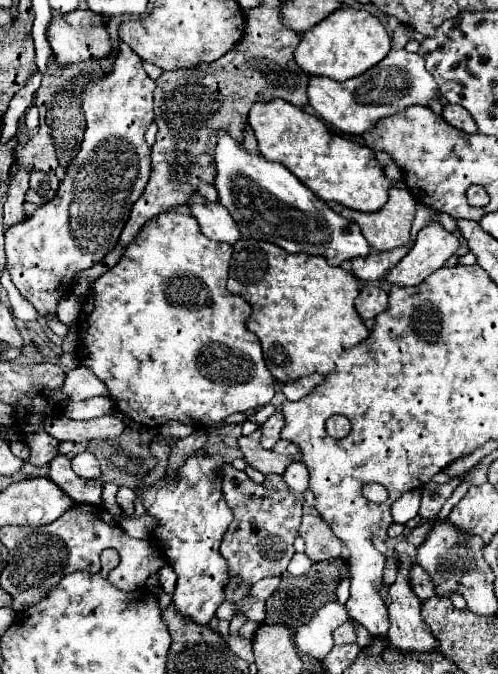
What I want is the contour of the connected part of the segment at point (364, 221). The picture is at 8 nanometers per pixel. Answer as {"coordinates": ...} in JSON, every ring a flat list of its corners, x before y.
{"coordinates":[[392,187,388,193,386,205,376,213,360,213,360,211,348,209,348,207,338,205,338,203,330,203,330,209,336,211,338,215,342,215,344,219,358,223,362,229,362,235,366,237,370,247,374,247,378,251,390,251,390,249,402,247,410,241,410,225,412,225,414,213,416,213,416,201,412,199,412,195,406,187]]}

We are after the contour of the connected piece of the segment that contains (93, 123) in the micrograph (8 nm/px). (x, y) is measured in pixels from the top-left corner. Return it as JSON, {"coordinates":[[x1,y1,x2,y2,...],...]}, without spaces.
{"coordinates":[[120,41,120,49,118,49,118,57,116,57,116,63,114,63,114,69,110,73,106,73,104,77,100,79,90,79,88,85,84,85,80,89,80,107,82,107,82,115,84,115,84,139,80,143,80,151,76,153,76,159,72,159,72,167,68,167,64,179,60,181,60,189,58,189,58,197,52,199,50,203,46,203,44,207,38,207,32,217,28,217,24,223,16,223,12,225,10,229,5,232,5,253,6,253,6,269,10,271,12,275,12,283,16,285,16,289,22,293,24,299,28,299,36,311,40,311,42,315,46,315,48,311,56,311,56,305,58,301,68,295,74,287,74,275,82,269,88,269,92,265,96,265,100,259,104,259,106,253,110,253,114,249,114,245,118,243,118,237,120,237,120,231,122,227,126,225,128,221,128,215,130,215,130,209,132,205,138,201,138,197,144,193,144,187,150,179,150,147,146,145,146,139,144,139,144,133,148,129,148,125,152,123,154,119,154,111,152,111,152,91,154,91,154,79,150,79,142,67,142,61,140,57,124,43]]}

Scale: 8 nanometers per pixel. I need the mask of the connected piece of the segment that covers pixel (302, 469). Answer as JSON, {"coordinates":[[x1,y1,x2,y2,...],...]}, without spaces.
{"coordinates":[[294,461,286,471,284,471,284,481,288,485,288,489,292,489,294,493,304,493,308,489,308,469,304,463]]}

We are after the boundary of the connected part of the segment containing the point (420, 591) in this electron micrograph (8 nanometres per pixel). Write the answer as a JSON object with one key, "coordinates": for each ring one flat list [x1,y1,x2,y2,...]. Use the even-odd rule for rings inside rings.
{"coordinates":[[416,563,412,565,412,571,408,573,408,579,412,583,412,591,416,593,416,597,420,597,420,601,426,601,426,599,436,595,428,573,420,565,416,565]]}

